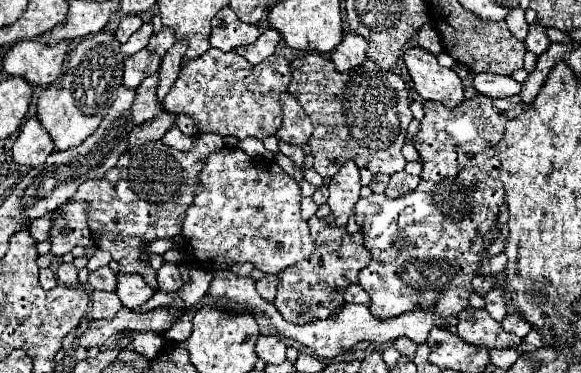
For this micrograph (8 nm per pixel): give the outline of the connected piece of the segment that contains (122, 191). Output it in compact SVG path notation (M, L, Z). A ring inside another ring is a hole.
M201 133L195 135L193 141L191 151L177 151L161 141L131 147L101 179L81 183L73 195L73 199L89 201L87 221L95 245L111 253L111 257L119 263L121 273L139 273L155 289L157 273L149 263L139 261L139 247L143 241L167 239L181 231L181 219L197 191L195 183L205 157L225 145L219 133Z

